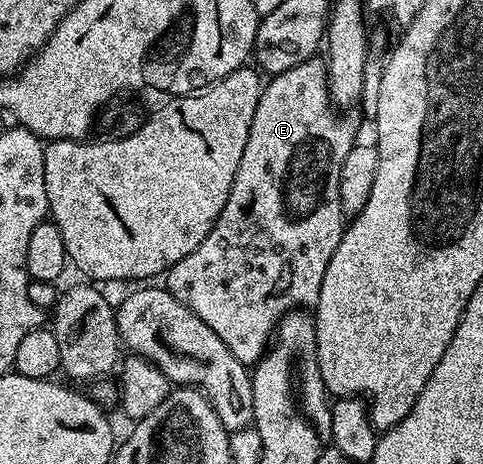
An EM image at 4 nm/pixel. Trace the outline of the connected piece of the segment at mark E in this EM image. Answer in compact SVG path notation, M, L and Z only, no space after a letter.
M322 60L289 67L289 71L276 73L268 81L271 82L263 85L257 111L253 111L249 139L217 223L197 251L185 255L165 274L165 288L205 319L217 331L217 339L248 367L263 358L282 317L300 307L313 307L319 301L325 267L329 267L345 228L341 199L335 195L341 183L341 163L357 144L354 123L335 114L336 106L327 91L327 67Z

